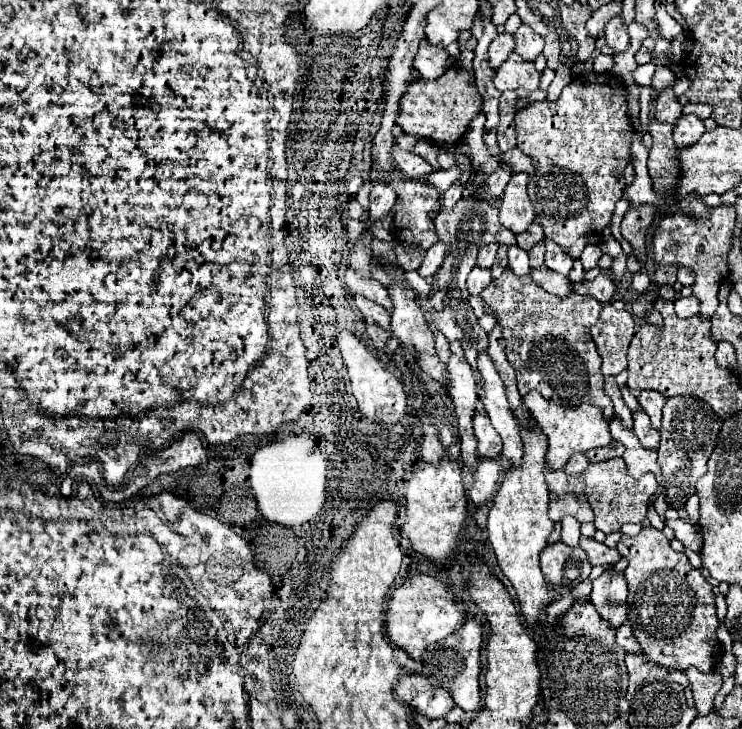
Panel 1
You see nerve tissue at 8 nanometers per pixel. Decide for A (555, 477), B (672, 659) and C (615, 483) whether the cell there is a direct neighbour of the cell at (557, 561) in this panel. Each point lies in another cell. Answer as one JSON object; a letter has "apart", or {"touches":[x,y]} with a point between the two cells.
{"A":"apart","B":"apart","C":"apart"}

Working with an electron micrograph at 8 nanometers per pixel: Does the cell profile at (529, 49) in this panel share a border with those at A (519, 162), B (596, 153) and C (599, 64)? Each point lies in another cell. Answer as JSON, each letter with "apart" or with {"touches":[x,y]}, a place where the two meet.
{"A":"apart","B":"apart","C":"apart"}

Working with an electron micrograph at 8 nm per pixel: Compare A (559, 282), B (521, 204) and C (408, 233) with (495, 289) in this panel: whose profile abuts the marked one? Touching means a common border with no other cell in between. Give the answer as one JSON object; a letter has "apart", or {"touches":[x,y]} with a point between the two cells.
{"A":{"touches":[546,290]},"B":"apart","C":"apart"}

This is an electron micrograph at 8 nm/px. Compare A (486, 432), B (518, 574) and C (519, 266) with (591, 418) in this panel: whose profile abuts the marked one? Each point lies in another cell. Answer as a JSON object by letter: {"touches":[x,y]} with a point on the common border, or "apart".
{"A":"apart","B":{"touches":[547,441]},"C":"apart"}

